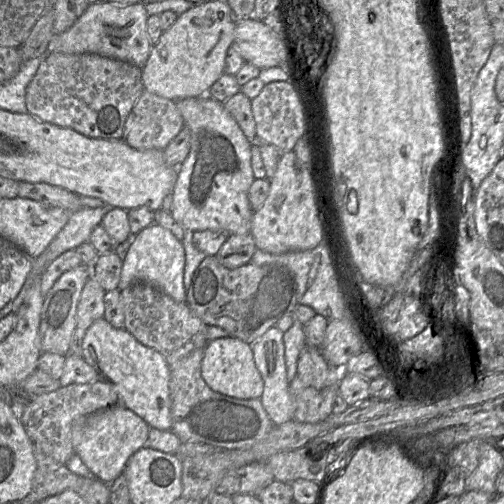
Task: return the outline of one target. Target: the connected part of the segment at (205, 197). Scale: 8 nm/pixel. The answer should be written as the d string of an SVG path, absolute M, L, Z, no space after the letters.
M210 96L185 98L176 101L176 104L184 125L190 131L190 151L180 166L173 188L172 217L187 231L226 231L230 235L250 233L254 211L248 199L248 190L255 179L251 166L251 142L223 103Z

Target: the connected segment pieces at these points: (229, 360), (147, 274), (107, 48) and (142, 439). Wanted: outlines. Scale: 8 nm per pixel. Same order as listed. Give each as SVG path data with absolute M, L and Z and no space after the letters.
M232 336L207 343L201 362L201 375L212 390L237 399L260 398L264 390L264 382L256 367L251 344Z
M157 223L144 228L135 235L123 260L118 289L121 291L136 282L147 283L177 302L186 302L183 285L185 251L182 242L168 229Z
M108 1L90 3L68 30L53 36L49 52L92 53L128 62L142 69L153 46L147 33L148 17L145 5L142 4L116 4Z
M122 404L97 411L77 420L71 431L74 452L88 467L94 478L109 484L124 472L128 459L145 447L150 426L132 410Z

